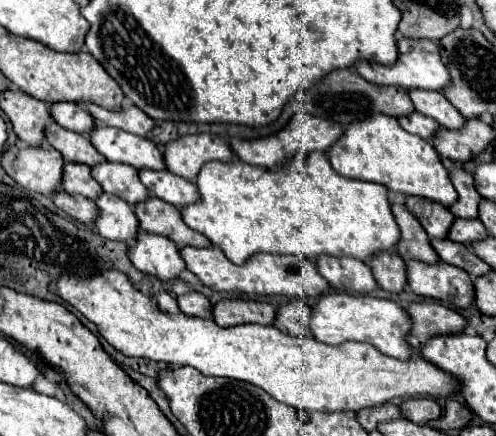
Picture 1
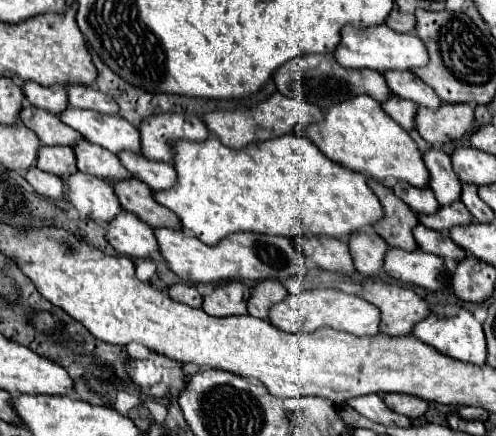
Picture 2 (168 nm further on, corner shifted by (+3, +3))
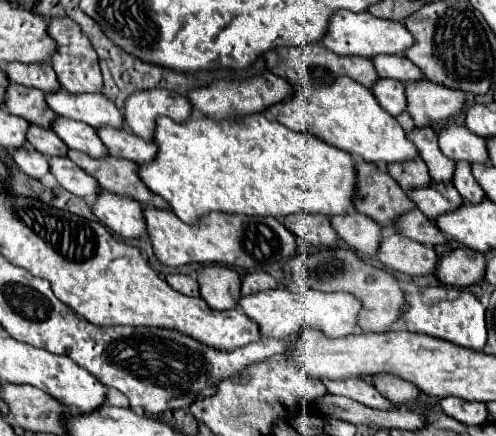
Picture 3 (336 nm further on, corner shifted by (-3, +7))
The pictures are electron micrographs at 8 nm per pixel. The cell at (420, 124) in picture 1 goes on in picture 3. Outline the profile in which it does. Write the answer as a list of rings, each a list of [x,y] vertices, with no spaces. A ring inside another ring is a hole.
[[[379,79],[371,87],[377,103],[391,115],[399,115],[405,111],[407,99],[405,99],[405,85],[395,79]]]

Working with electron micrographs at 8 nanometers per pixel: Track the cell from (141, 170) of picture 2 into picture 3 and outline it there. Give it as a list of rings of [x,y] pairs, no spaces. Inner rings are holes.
[[[97,127],[97,135],[111,155],[127,157],[129,161],[135,163],[147,163],[157,153],[157,145],[153,141],[145,141],[135,133],[131,133],[129,129]]]

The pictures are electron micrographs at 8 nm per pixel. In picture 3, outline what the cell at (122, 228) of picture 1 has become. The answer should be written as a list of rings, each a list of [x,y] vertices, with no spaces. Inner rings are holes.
[[[49,157],[49,171],[55,175],[59,185],[77,197],[89,197],[99,193],[99,183],[75,165],[69,157]]]

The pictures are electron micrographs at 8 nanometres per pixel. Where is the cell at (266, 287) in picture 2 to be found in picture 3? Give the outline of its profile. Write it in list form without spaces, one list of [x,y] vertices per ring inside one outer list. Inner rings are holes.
[[[257,271],[257,273],[247,273],[243,277],[243,283],[241,283],[241,295],[251,295],[251,293],[259,293],[259,291],[267,291],[267,289],[275,289],[277,287],[277,281],[263,273],[263,271]]]

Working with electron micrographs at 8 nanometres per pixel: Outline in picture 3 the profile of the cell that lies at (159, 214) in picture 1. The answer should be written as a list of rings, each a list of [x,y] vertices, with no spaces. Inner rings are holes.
[[[69,149],[67,157],[75,161],[81,169],[85,169],[91,177],[95,177],[105,191],[131,197],[143,205],[169,209],[163,197],[159,197],[157,193],[153,193],[143,185],[143,181],[137,175],[137,163],[131,163],[121,157],[113,157],[113,155],[93,159],[87,153],[81,153],[75,149]]]

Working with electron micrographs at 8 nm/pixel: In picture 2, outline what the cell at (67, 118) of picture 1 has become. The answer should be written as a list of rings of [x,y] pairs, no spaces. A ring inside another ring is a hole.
[[[27,81],[25,87],[23,87],[23,93],[27,97],[27,101],[43,111],[49,111],[53,115],[61,115],[67,107],[69,107],[69,101],[67,101],[67,91],[65,87],[57,85],[57,87],[41,87],[33,81]]]

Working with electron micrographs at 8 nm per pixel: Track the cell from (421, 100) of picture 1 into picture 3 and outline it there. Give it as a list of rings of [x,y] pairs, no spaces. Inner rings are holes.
[[[379,55],[379,57],[373,57],[371,61],[379,77],[397,79],[401,83],[423,79],[423,73],[405,55]]]

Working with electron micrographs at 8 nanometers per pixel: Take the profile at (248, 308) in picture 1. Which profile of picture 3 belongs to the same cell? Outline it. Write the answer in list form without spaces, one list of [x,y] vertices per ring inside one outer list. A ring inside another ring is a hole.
[[[207,265],[199,269],[197,281],[201,299],[205,299],[211,309],[233,309],[235,301],[241,297],[241,277],[225,265]]]

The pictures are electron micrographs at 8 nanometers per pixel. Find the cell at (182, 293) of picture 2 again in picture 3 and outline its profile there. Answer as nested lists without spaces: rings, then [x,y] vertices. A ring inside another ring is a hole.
[[[183,273],[167,275],[167,283],[169,283],[175,291],[179,291],[179,293],[183,293],[183,295],[199,297],[199,285],[197,285],[197,281],[195,281],[193,277],[189,277],[189,275],[183,275]]]

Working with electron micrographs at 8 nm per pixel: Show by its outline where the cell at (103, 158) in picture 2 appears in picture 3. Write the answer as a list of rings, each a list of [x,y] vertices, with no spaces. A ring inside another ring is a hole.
[[[55,117],[55,121],[51,121],[51,129],[71,149],[83,151],[91,157],[107,155],[107,147],[99,141],[97,131],[85,123],[77,123],[67,117]]]

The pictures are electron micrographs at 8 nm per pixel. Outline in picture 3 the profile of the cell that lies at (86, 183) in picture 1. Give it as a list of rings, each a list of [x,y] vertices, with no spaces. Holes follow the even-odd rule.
[[[29,125],[27,131],[27,143],[31,143],[39,153],[53,157],[53,155],[67,155],[67,145],[51,131],[51,129],[41,129],[39,125]]]

